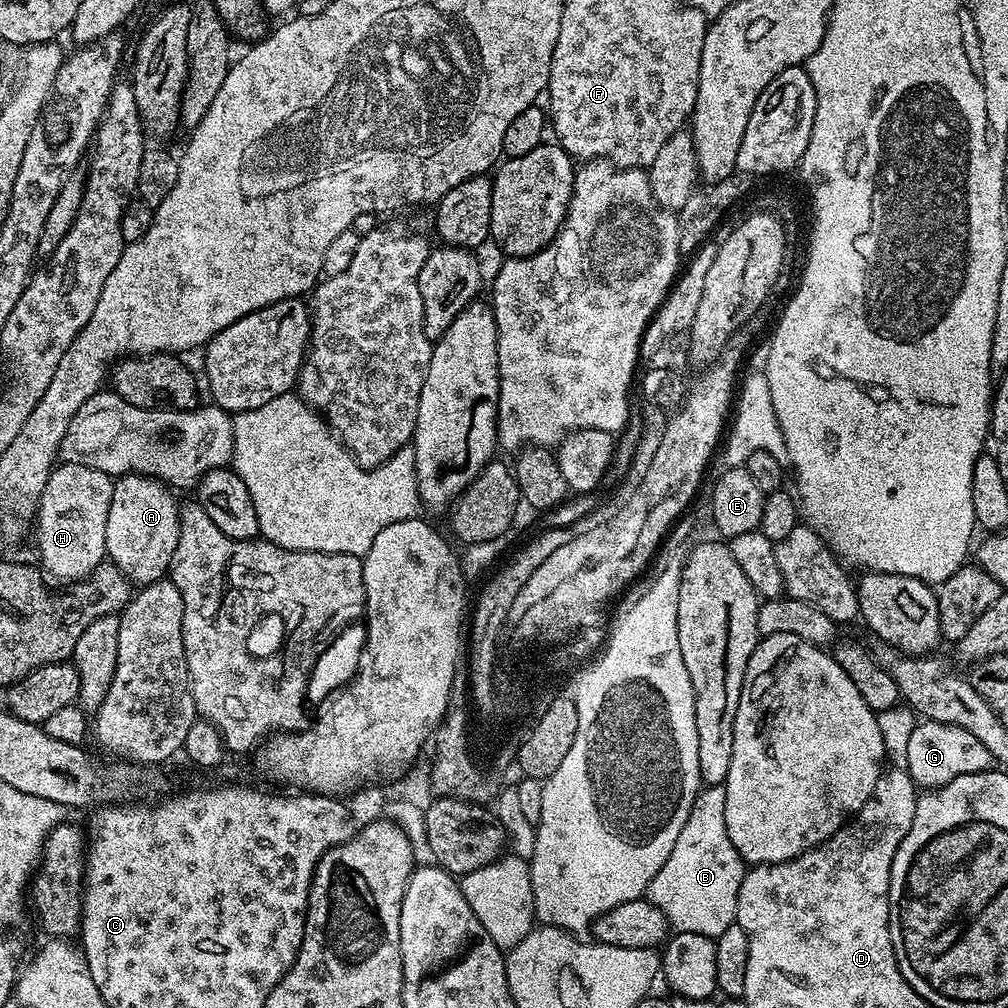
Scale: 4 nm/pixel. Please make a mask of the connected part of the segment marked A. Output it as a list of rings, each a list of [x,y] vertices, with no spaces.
[[[143,474],[122,476],[114,483],[106,517],[106,556],[133,585],[153,584],[169,575],[180,529],[180,504],[171,494],[161,481]]]

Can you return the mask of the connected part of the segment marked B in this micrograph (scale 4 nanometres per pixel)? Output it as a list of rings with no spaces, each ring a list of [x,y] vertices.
[[[709,784],[701,787],[694,798],[686,826],[682,826],[682,834],[678,834],[678,842],[674,842],[674,850],[670,850],[670,858],[662,862],[662,870],[658,870],[658,874],[654,874],[648,884],[646,899],[658,906],[662,914],[666,914],[669,925],[676,932],[693,932],[715,938],[722,934],[722,930],[736,923],[738,890],[742,886],[745,871],[744,859],[738,850],[734,850],[730,834],[726,834],[726,790],[723,784]]]

